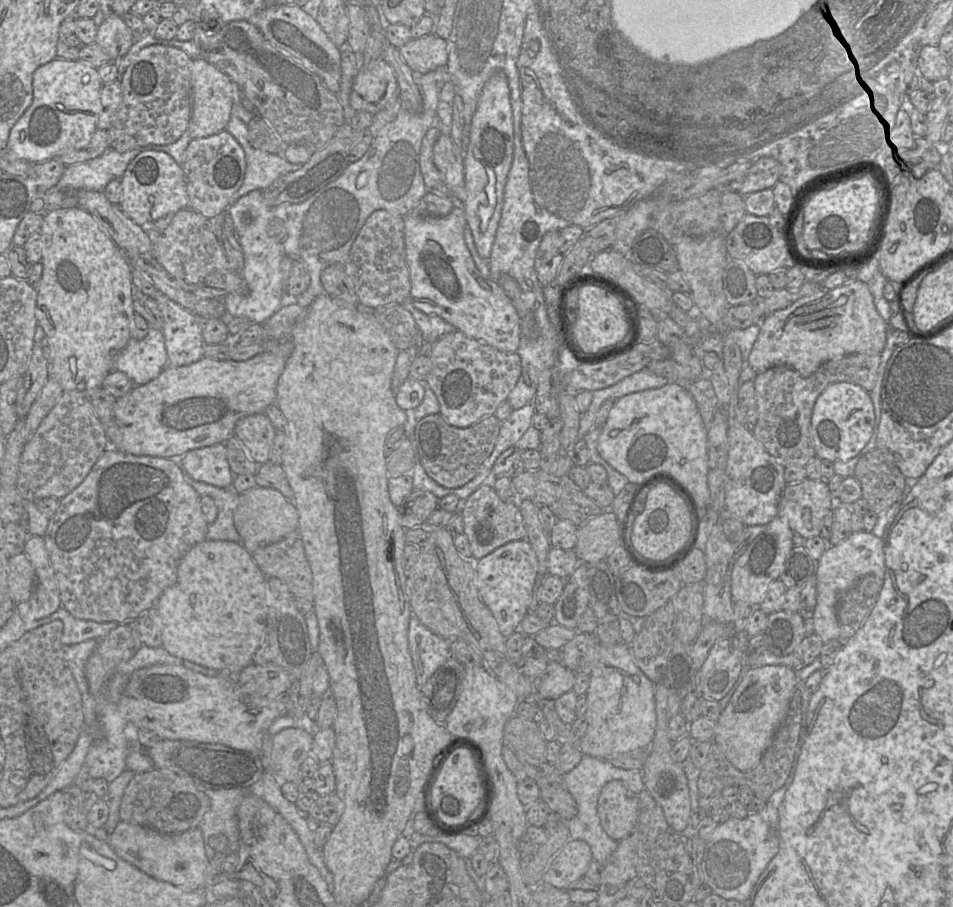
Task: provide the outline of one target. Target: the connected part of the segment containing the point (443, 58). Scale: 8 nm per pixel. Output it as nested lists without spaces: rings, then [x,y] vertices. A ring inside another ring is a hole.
[[[434,33],[411,39],[399,51],[415,74],[425,74],[446,67],[448,62],[447,40]]]

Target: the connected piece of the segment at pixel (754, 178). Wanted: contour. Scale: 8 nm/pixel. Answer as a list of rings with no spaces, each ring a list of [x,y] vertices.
[[[771,157],[757,159],[749,168],[739,187],[739,193],[743,196],[760,191],[772,189],[780,180],[782,165]]]

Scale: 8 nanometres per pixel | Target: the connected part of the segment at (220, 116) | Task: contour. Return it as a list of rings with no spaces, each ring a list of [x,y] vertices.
[[[167,40],[169,46],[182,49],[192,58],[191,73],[191,117],[187,131],[193,138],[212,136],[226,129],[232,116],[233,82],[214,65],[200,59],[199,50],[192,40]]]

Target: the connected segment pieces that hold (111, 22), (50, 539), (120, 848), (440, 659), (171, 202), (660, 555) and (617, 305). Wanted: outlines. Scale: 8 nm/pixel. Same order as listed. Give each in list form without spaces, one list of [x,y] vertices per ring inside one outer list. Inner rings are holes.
[[[112,16],[105,17],[98,25],[95,42],[112,60],[117,60],[128,53],[135,39],[123,19]]]
[[[109,447],[98,458],[86,478],[69,494],[59,500],[55,514],[49,519],[43,536],[45,547],[55,572],[62,606],[74,617],[95,622],[125,623],[136,620],[143,612],[153,608],[159,597],[175,585],[178,566],[183,556],[196,544],[207,539],[207,523],[201,510],[200,495],[186,481],[186,475],[180,465],[172,459],[135,456]]]
[[[121,820],[110,834],[107,843],[120,858],[157,880],[183,890],[207,891],[205,875],[209,860],[205,855],[202,832],[198,828],[166,834]]]
[[[412,615],[408,626],[408,644],[417,683],[421,688],[451,657],[449,640],[431,631]]]
[[[143,151],[128,164],[119,179],[121,197],[119,208],[138,226],[188,208],[188,196],[184,171],[170,155],[161,151]]]
[[[660,483],[650,490],[643,513],[634,522],[632,519],[628,521],[628,530],[638,552],[649,558],[666,560],[687,548],[692,539],[694,523],[694,515],[688,503],[673,486]]]
[[[585,285],[579,290],[577,311],[574,335],[579,346],[585,351],[601,351],[625,340],[630,332],[630,320],[622,300],[596,285]]]

